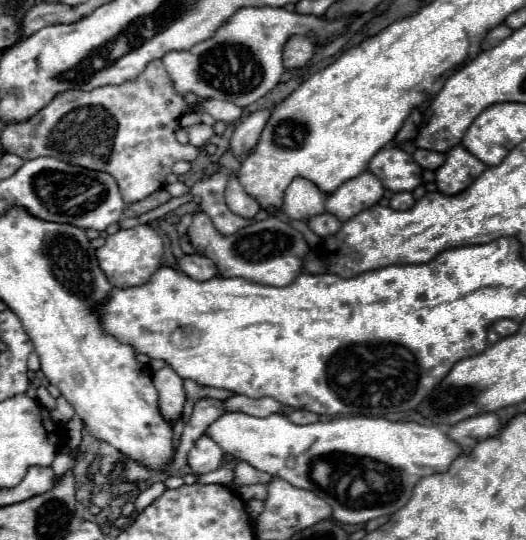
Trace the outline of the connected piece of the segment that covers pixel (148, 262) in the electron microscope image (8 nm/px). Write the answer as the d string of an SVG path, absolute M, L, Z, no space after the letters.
M139 224L135 228L119 230L119 232L107 236L105 244L95 250L95 256L97 256L99 268L105 272L111 286L133 288L133 286L141 286L145 282L149 282L153 272L159 268L161 256L163 256L163 240L151 226Z

